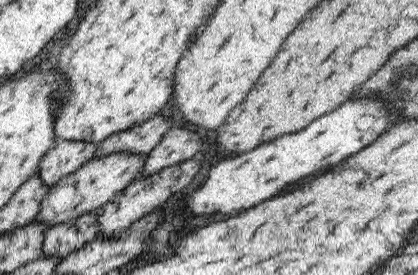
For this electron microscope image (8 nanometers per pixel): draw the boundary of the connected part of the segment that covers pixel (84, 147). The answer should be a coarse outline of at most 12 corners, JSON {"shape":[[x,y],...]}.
{"shape":[[60,141],[40,160],[47,187],[94,156],[98,145]]}

